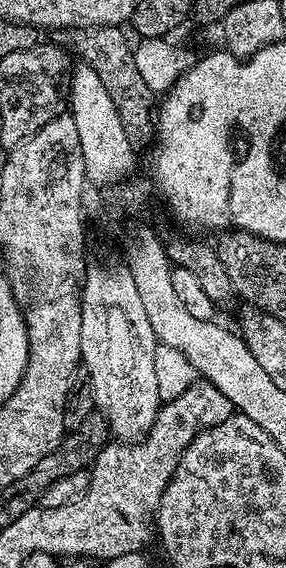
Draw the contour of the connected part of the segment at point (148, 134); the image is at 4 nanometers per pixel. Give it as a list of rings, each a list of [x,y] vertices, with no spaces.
[[[119,25],[96,26],[73,29],[57,29],[52,38],[53,43],[67,51],[72,50],[83,63],[91,66],[98,74],[102,86],[106,88],[110,100],[121,119],[122,130],[125,131],[126,140],[132,149],[142,152],[153,143],[156,136],[156,122],[154,119],[156,108],[156,94],[146,84],[142,68],[134,58],[128,46],[124,31]]]

